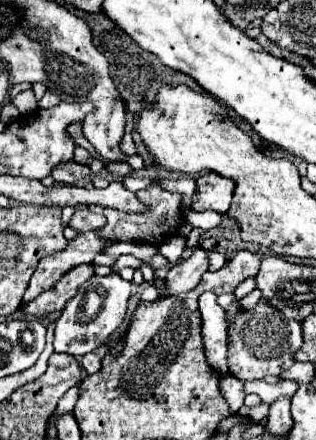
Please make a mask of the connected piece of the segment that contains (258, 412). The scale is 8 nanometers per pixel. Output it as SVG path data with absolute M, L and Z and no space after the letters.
M261 403L254 407L248 407L243 405L238 413L244 416L248 416L252 420L254 420L254 422L258 423L265 417L269 416L269 408L264 403Z

